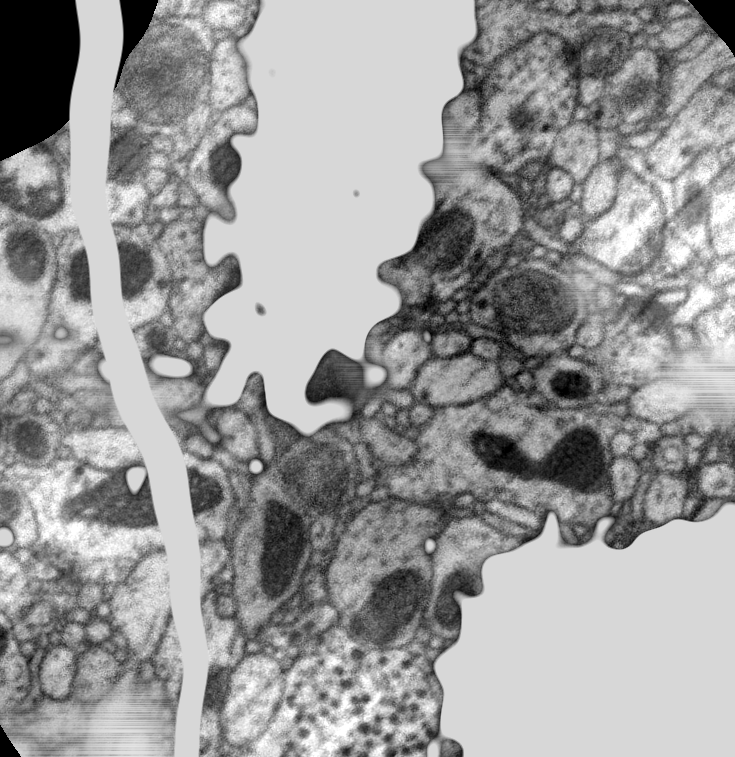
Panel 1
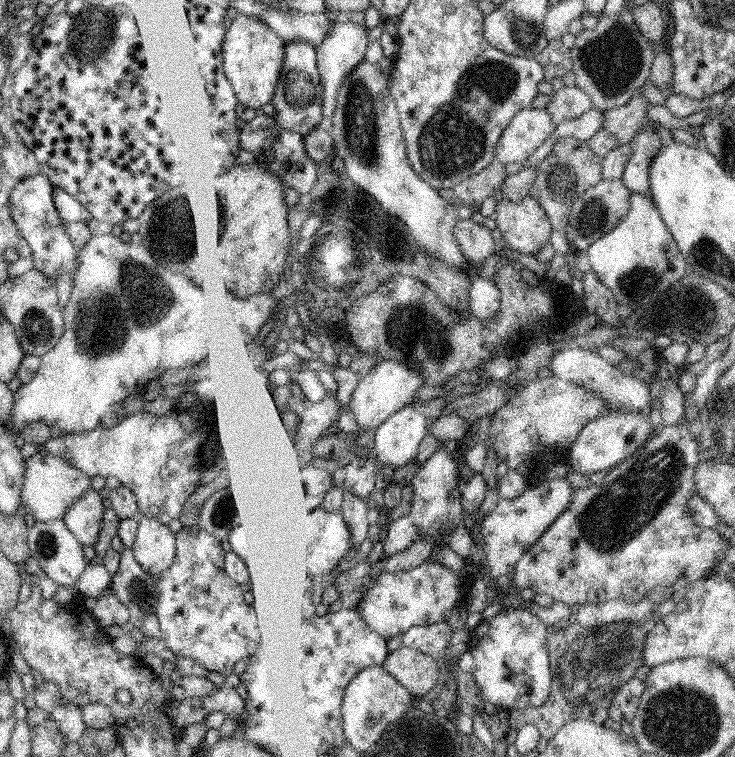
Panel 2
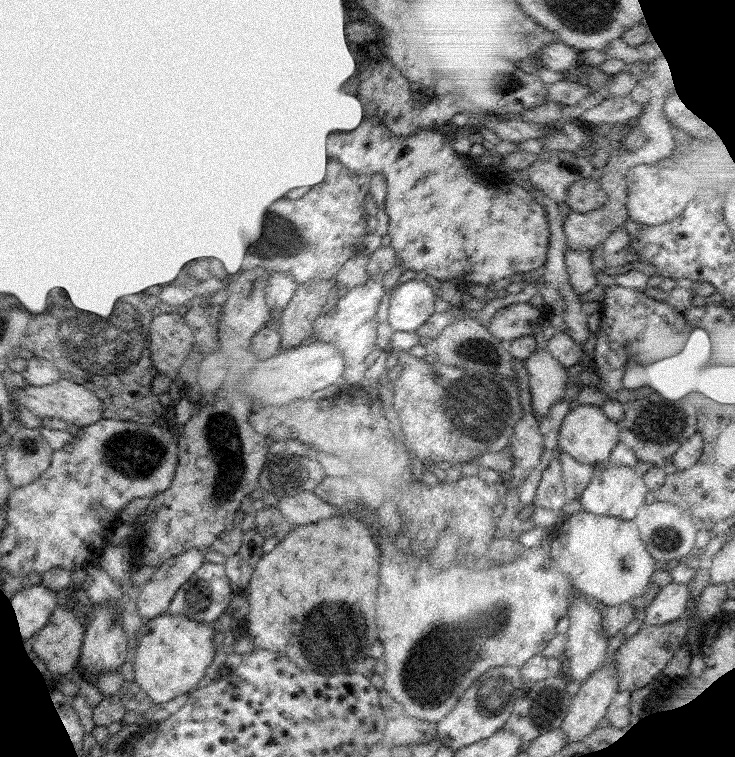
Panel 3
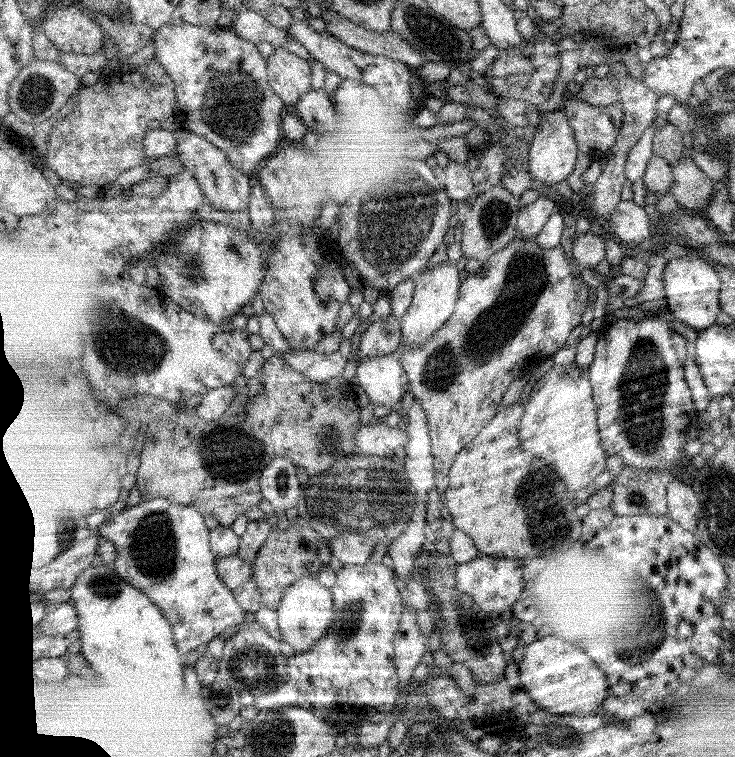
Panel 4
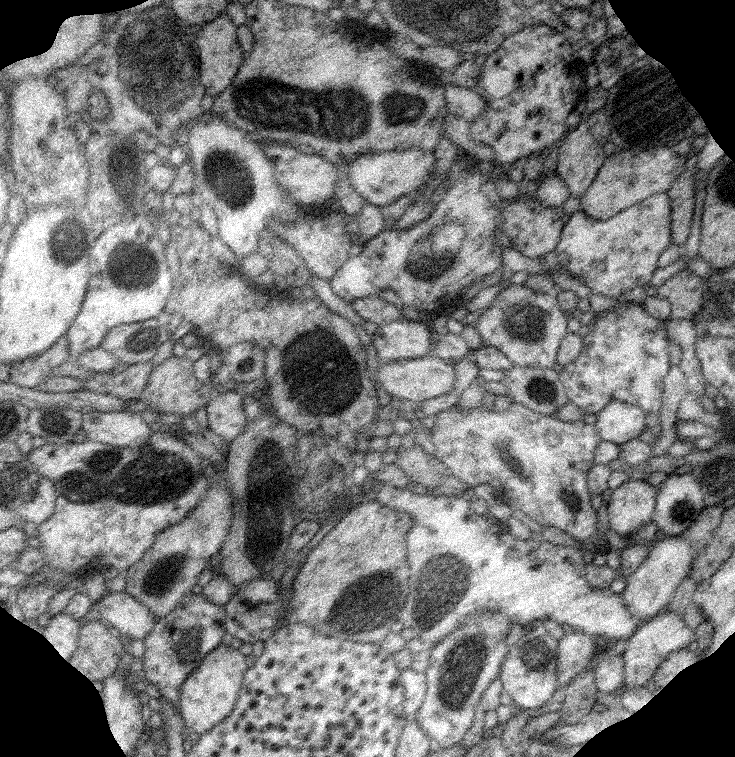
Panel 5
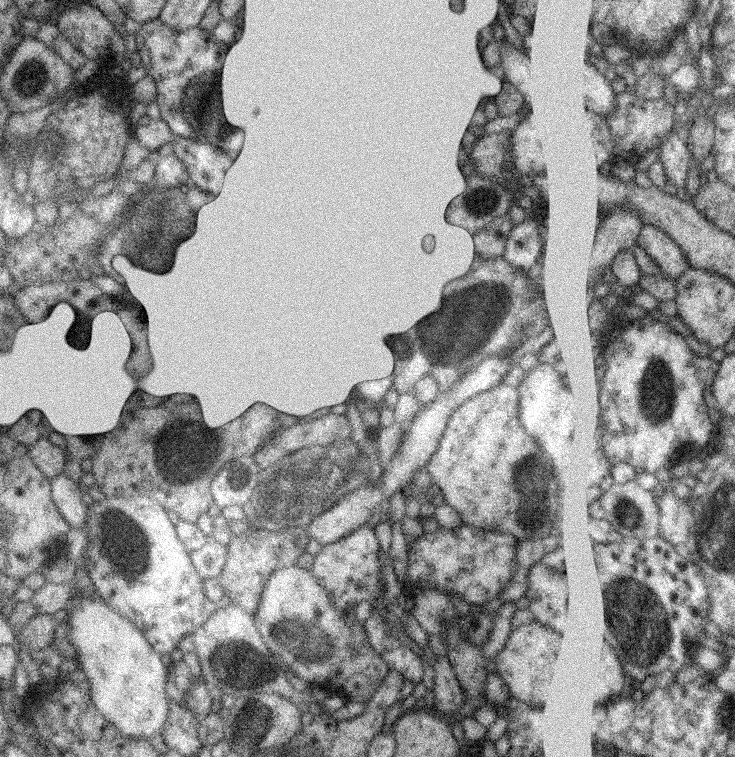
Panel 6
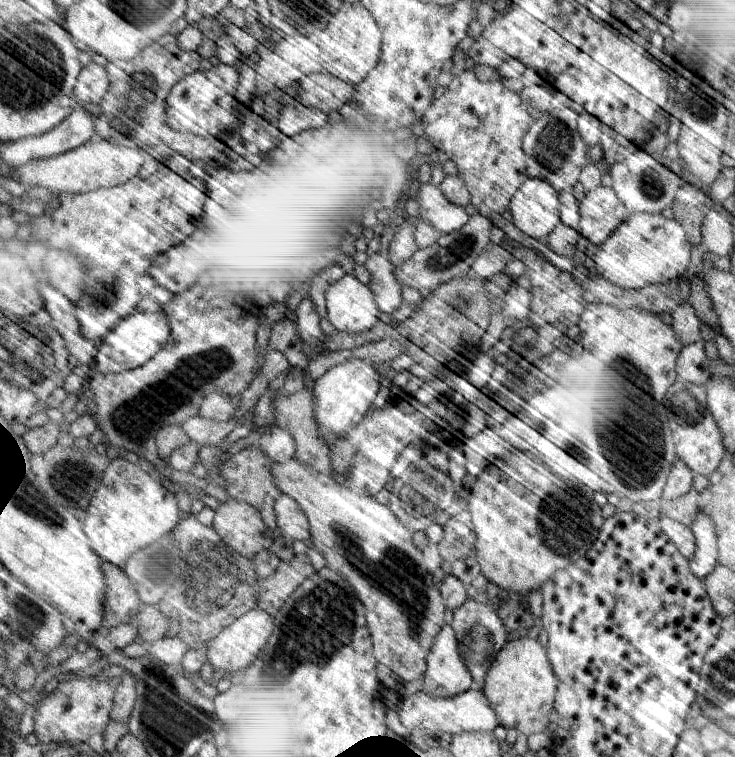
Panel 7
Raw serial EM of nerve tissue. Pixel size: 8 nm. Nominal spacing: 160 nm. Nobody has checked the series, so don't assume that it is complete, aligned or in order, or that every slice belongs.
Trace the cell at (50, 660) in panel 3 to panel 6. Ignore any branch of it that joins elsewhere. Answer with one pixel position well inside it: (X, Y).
(421, 740)

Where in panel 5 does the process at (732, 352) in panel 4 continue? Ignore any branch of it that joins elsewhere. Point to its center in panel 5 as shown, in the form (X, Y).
(528, 676)

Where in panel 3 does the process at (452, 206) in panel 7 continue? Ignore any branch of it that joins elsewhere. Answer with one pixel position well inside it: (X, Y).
(549, 378)

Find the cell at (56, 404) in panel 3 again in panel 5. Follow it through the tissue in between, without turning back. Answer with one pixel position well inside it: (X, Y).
(125, 430)

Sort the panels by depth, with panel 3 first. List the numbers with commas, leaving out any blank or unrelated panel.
3, 7, 2, 5, 1, 4, 6

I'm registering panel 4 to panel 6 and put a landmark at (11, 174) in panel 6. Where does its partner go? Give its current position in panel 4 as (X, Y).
(24, 172)

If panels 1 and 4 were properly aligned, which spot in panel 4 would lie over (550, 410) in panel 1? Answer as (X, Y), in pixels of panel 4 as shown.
(494, 271)

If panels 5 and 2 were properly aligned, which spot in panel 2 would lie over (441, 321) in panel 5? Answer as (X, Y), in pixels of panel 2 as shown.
(389, 474)

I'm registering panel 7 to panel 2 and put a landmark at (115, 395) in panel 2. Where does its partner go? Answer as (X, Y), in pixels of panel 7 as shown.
(600, 345)

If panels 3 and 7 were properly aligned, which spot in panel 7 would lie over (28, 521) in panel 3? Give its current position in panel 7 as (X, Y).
(315, 755)

